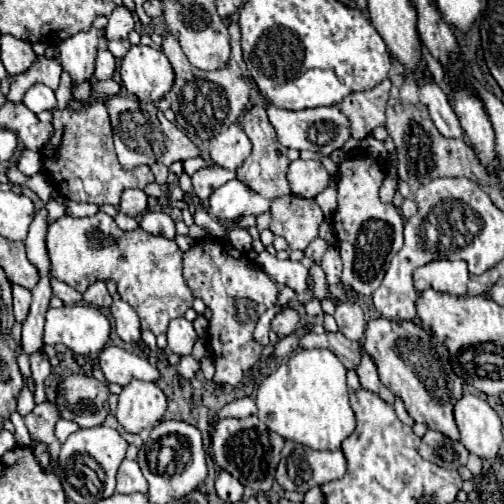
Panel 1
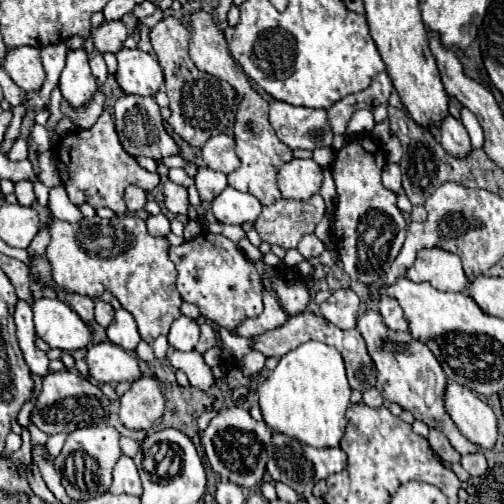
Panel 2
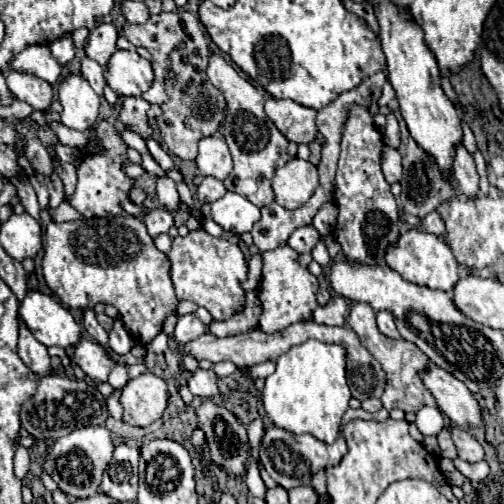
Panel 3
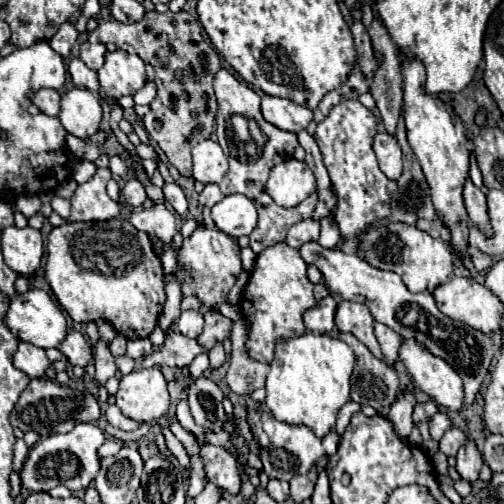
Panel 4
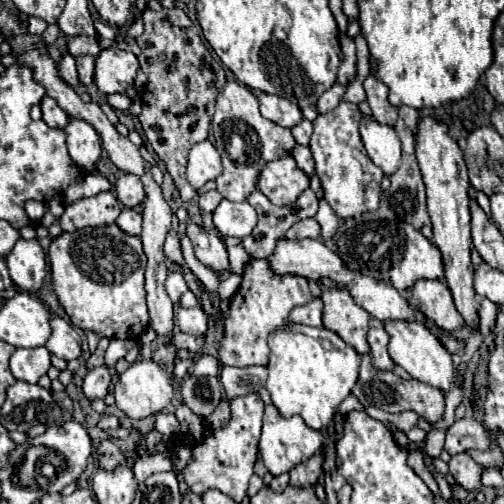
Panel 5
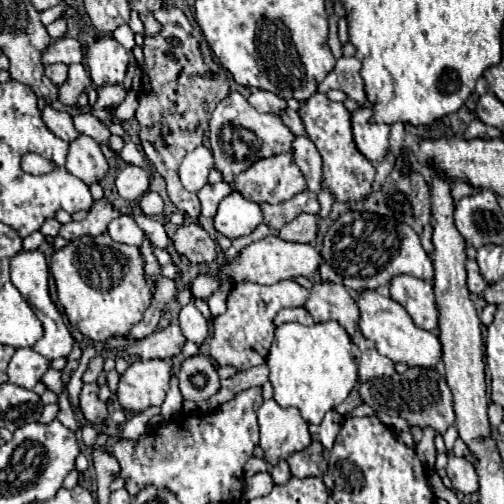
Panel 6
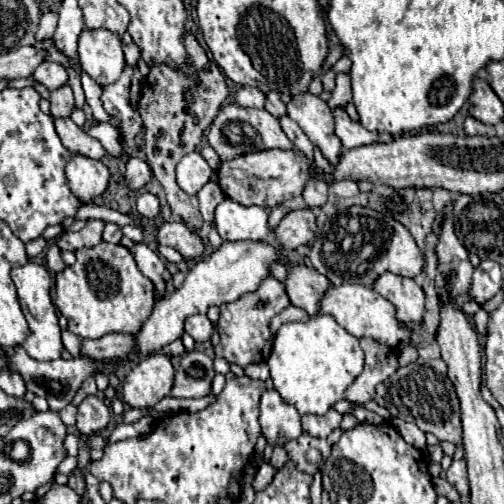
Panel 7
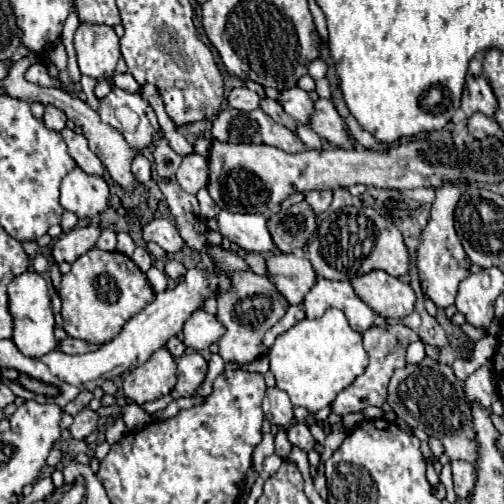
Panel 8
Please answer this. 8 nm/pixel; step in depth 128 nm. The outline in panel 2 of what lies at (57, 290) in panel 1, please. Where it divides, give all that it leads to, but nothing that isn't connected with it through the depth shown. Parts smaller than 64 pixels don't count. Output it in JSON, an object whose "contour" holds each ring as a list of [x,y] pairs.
{"contour":[[[66,292],[64,300],[66,300],[66,304],[70,304],[80,314],[80,318],[84,322],[92,322],[94,320],[94,302],[92,302],[92,298],[82,296],[82,294],[70,294],[70,292]]]}

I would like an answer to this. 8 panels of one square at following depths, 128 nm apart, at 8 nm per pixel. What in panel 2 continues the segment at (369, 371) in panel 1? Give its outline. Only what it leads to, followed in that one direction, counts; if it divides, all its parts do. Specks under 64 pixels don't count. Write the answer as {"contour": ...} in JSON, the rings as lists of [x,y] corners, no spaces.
{"contour":[[[368,388],[368,390],[364,390],[364,404],[372,406],[372,408],[378,408],[378,406],[384,404],[384,398],[376,388]]]}

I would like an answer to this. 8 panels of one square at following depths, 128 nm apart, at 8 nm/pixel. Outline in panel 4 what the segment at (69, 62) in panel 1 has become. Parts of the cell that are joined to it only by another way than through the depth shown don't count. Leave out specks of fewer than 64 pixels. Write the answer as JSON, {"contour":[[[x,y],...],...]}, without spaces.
{"contour":[[[74,86],[72,90],[62,94],[58,118],[66,132],[74,136],[90,136],[100,130],[100,100],[92,92],[88,92],[88,88]]]}

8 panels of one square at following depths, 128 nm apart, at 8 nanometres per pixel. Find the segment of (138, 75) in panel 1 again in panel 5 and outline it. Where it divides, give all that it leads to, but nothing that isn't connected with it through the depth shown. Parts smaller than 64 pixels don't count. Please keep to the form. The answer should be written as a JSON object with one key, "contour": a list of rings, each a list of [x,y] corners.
{"contour":[[[112,46],[98,54],[94,82],[102,94],[128,92],[136,82],[138,70],[138,58],[132,52]]]}

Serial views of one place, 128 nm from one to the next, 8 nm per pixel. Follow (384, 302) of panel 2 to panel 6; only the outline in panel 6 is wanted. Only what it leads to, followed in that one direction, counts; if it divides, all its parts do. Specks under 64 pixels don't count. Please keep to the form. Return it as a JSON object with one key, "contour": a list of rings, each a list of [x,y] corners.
{"contour":[[[362,334],[354,336],[356,338],[356,346],[362,352],[362,360],[360,360],[360,380],[370,380],[370,378],[378,378],[378,376],[390,376],[394,374],[394,362],[380,356],[374,342],[364,338]]]}

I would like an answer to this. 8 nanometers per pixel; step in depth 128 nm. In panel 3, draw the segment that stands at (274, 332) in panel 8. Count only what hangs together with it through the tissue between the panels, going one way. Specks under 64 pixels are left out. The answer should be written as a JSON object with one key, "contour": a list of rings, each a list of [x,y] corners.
{"contour":[[[336,296],[326,306],[318,306],[312,318],[318,324],[326,324],[326,326],[346,326],[348,310],[350,310],[348,300],[344,296]]]}

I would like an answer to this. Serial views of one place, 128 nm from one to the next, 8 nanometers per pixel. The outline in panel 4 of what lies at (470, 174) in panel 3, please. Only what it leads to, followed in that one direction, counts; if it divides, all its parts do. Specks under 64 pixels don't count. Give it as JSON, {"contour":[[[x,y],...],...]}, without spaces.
{"contour":[[[466,178],[464,182],[464,206],[468,210],[470,220],[484,228],[484,232],[492,232],[492,228],[488,228],[488,208],[486,208],[486,196],[482,194],[480,188],[476,188],[472,184],[470,178]]]}

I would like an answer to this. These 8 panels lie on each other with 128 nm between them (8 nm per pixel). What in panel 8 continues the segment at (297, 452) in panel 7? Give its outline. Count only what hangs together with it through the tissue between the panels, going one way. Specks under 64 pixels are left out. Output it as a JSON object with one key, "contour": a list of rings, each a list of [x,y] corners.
{"contour":[[[294,424],[288,430],[288,440],[290,440],[292,446],[296,446],[296,448],[300,448],[304,452],[310,452],[314,448],[314,444],[316,444],[316,440],[312,438],[308,426],[304,426],[304,424]]]}

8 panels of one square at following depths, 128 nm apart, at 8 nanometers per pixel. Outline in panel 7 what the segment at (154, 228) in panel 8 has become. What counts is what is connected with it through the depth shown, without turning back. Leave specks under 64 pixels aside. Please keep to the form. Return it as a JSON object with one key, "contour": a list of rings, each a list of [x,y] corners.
{"contour":[[[166,222],[158,230],[158,242],[176,248],[184,258],[202,258],[204,242],[198,232],[190,230],[184,222]]]}

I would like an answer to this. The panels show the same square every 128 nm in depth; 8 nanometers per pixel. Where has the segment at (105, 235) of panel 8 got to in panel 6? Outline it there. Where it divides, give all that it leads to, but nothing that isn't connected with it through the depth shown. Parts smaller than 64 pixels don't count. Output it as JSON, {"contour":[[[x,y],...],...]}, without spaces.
{"contour":[[[120,214],[116,220],[112,220],[108,226],[108,232],[110,232],[112,240],[124,242],[124,244],[134,244],[134,246],[140,246],[140,240],[144,238],[144,232],[140,230],[140,226],[136,224],[136,220],[130,214]]]}

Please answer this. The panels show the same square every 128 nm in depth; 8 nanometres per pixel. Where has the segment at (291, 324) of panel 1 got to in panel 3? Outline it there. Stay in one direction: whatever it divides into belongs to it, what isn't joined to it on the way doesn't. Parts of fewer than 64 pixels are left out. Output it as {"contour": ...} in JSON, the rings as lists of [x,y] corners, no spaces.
{"contour":[[[256,290],[246,293],[246,305],[242,312],[238,312],[236,316],[232,316],[232,320],[224,320],[224,322],[212,322],[208,328],[214,336],[234,336],[234,334],[244,334],[250,332],[258,326],[262,314],[262,302],[258,299]]]}

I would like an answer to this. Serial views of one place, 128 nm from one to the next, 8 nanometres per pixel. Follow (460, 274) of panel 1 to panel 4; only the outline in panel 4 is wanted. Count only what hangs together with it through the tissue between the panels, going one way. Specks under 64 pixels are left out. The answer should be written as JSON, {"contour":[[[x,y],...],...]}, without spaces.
{"contour":[[[400,222],[368,230],[358,246],[358,252],[362,254],[364,260],[368,260],[368,264],[380,270],[392,270],[400,274],[410,292],[424,292],[424,290],[432,292],[436,286],[444,284],[452,276],[454,268],[448,244],[432,238],[428,232],[422,232],[416,226]]]}

